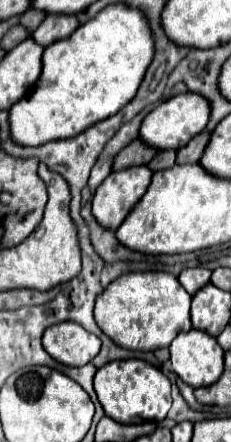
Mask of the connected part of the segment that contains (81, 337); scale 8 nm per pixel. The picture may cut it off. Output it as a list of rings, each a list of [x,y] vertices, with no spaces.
[[[59,322],[45,330],[43,348],[59,364],[85,366],[97,356],[101,342],[77,322]]]

